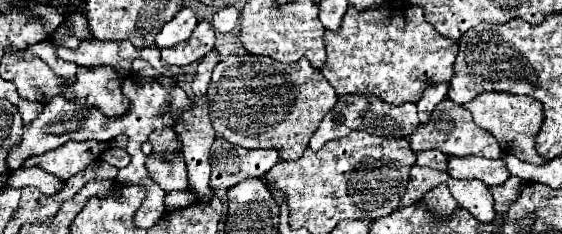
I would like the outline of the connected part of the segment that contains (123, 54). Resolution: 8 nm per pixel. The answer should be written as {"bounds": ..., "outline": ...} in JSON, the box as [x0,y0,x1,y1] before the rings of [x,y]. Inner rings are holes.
{"bounds":[58,40,174,80],"outline":[[[86,40],[78,50],[68,50],[68,48],[58,48],[58,58],[74,62],[78,66],[112,66],[122,74],[122,70],[130,70],[132,62],[136,58],[148,60],[156,70],[160,70],[166,78],[174,80],[166,66],[160,60],[160,50],[156,46],[152,48],[134,48],[129,40],[116,42],[100,42],[100,40]]]}

